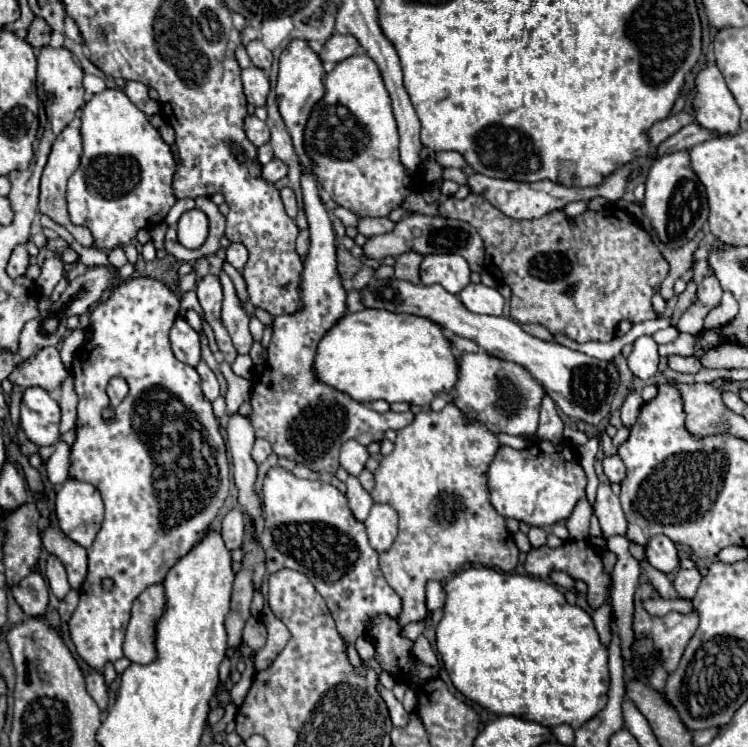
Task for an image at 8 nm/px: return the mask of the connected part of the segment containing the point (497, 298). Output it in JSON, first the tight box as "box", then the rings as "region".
{"box":[458,283,504,315],"region":[[[470,283],[458,293],[458,297],[464,303],[464,307],[472,313],[502,315],[504,297],[494,287],[486,287],[482,283]]]}

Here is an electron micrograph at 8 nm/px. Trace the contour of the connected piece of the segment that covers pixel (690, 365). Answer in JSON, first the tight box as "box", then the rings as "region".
{"box":[668,355,700,373],"region":[[[670,355],[668,357],[668,365],[670,369],[678,371],[678,373],[698,373],[700,371],[700,361],[696,357],[680,357],[680,355]]]}

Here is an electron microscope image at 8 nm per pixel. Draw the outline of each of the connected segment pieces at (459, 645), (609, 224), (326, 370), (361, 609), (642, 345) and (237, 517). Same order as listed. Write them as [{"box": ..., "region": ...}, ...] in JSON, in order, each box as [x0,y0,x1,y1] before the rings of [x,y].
[{"box":[436,567,608,729],"region":[[[470,567],[456,573],[446,581],[446,603],[444,617],[436,629],[436,651],[454,687],[496,715],[514,715],[544,727],[566,723],[572,729],[580,729],[608,701],[608,649],[598,639],[592,617],[582,607],[570,605],[554,585],[536,577],[502,573],[490,567]]]},{"box":[440,193,668,343],"region":[[[470,193],[466,199],[448,197],[440,205],[440,215],[466,221],[478,231],[486,247],[484,269],[510,285],[510,315],[520,323],[540,323],[550,333],[562,331],[570,339],[586,343],[610,341],[622,319],[640,323],[658,317],[652,307],[652,295],[668,275],[668,261],[662,257],[652,237],[640,227],[638,219],[622,207],[612,205],[602,211],[584,211],[574,219],[574,225],[562,211],[552,211],[540,219],[516,221],[492,207],[492,203],[482,195]]]},{"box":[314,309,458,407],"region":[[[362,309],[358,313],[346,313],[320,341],[314,371],[322,383],[348,393],[360,403],[384,399],[388,403],[404,401],[426,407],[434,397],[450,391],[458,381],[458,361],[452,353],[452,343],[444,335],[444,329],[426,317],[390,313],[386,309]]]},{"box":[260,467,402,643],"region":[[[272,467],[266,473],[262,497],[264,497],[266,525],[264,525],[264,531],[260,533],[260,545],[266,551],[268,573],[280,571],[280,569],[302,571],[318,587],[318,593],[326,599],[328,609],[336,621],[338,633],[342,635],[342,639],[346,643],[354,643],[356,637],[366,633],[368,617],[378,615],[378,613],[388,613],[392,617],[400,615],[400,609],[402,609],[400,597],[386,583],[386,579],[378,567],[378,553],[368,543],[366,527],[350,511],[348,499],[344,493],[340,493],[334,485],[330,485],[326,481],[298,479],[280,467]]]},{"box":[628,337,658,379],"region":[[[638,337],[634,341],[634,351],[628,357],[628,367],[638,379],[650,379],[658,371],[658,349],[652,337]]]},{"box":[222,509,244,551],"region":[[[232,509],[224,521],[222,521],[222,537],[224,537],[224,543],[226,547],[232,551],[232,549],[238,549],[244,541],[244,515],[240,513],[240,509]]]}]

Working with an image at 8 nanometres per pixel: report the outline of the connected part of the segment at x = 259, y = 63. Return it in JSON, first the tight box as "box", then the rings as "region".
{"box":[246,41,272,71],"region":[[[250,41],[246,45],[246,51],[248,51],[254,67],[258,67],[262,71],[270,71],[270,67],[272,67],[272,51],[268,47],[264,47],[262,41]]]}

